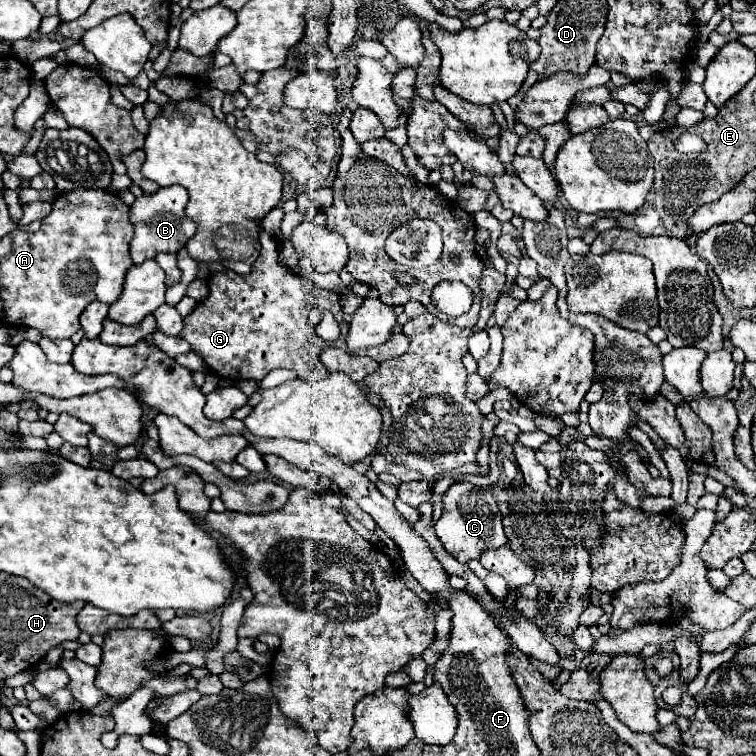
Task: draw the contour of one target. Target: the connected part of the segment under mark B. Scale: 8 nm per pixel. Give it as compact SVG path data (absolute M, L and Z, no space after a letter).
M182 186L160 188L154 194L144 194L130 206L130 220L134 224L134 238L130 242L130 256L134 264L154 258L158 252L178 252L196 234L196 224L184 216L188 204L188 190Z

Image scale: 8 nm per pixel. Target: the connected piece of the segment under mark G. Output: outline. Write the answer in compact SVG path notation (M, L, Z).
M262 230L260 256L252 264L252 272L246 276L236 272L216 272L210 276L210 296L184 318L180 338L184 338L192 346L192 352L196 352L220 378L260 382L274 368L292 368L302 380L326 378L320 352L328 346L328 342L316 334L316 326L326 310L334 314L342 328L340 338L332 342L332 346L342 350L346 346L348 324L342 318L340 296L336 292L318 288L302 274L284 270L278 262L278 250L278 242Z

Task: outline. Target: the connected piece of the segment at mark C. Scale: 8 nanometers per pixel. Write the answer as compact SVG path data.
M458 482L448 488L448 492L444 494L444 510L438 522L434 524L434 530L446 552L452 554L460 564L468 564L468 560L474 558L478 560L482 552L500 548L508 542L508 538L504 538L502 514L492 492L478 488L470 482Z

